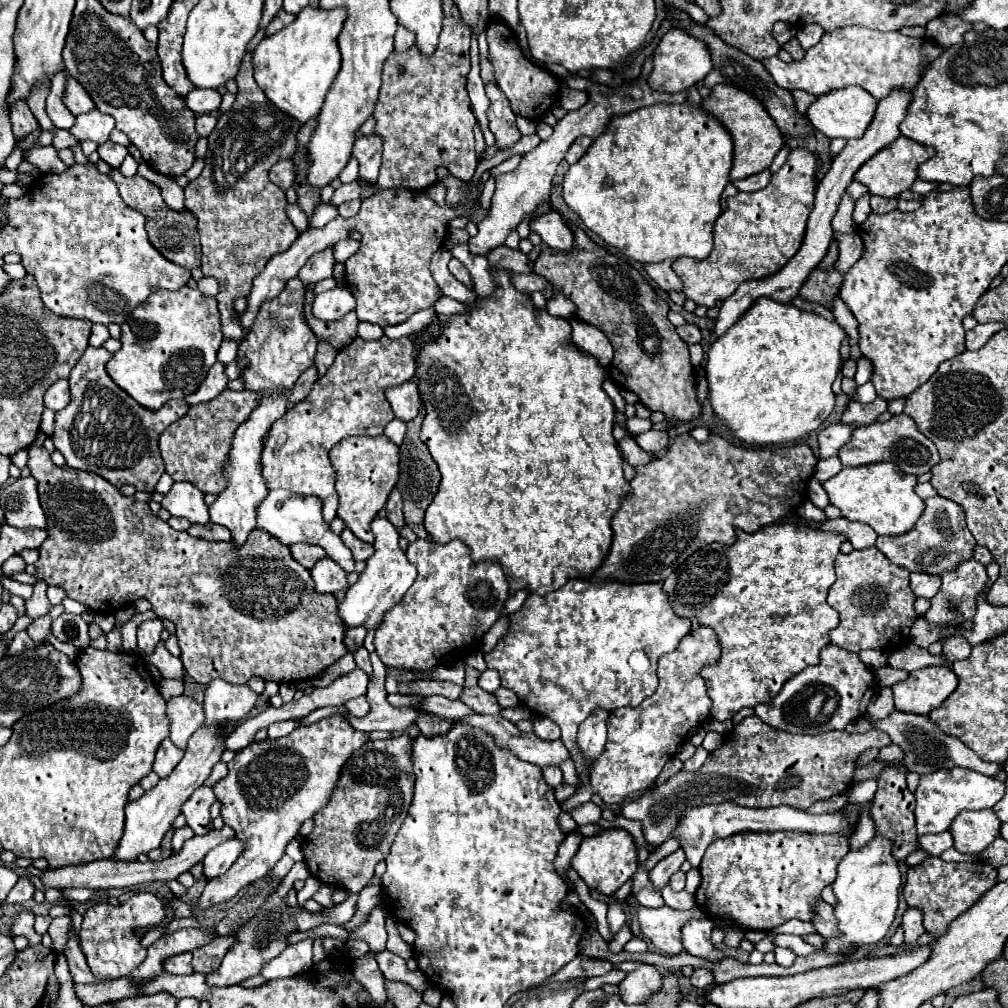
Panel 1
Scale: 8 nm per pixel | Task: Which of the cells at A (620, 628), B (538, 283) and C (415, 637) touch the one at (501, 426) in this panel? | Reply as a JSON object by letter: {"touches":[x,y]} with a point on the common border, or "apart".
{"A":{"touches":[558,587]},"B":{"touches":[517,288]},"C":{"touches":[476,560]}}

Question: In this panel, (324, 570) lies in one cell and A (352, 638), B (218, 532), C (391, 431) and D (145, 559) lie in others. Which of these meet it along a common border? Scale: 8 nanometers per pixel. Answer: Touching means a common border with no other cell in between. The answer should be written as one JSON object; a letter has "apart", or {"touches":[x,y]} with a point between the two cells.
{"A":"apart","B":"apart","C":"apart","D":{"touches":[315,588]}}

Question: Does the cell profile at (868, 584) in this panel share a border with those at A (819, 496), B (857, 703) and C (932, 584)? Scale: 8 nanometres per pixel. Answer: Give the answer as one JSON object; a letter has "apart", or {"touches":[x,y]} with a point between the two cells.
{"A":"apart","B":{"touches":[844,647]},"C":{"touches":[911,588]}}

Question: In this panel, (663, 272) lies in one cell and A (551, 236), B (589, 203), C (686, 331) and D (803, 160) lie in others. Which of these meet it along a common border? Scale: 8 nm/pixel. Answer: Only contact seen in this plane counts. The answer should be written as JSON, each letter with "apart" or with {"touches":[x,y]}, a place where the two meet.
{"A":"apart","B":{"touches":[658,262]},"C":"apart","D":{"touches":[677,275]}}

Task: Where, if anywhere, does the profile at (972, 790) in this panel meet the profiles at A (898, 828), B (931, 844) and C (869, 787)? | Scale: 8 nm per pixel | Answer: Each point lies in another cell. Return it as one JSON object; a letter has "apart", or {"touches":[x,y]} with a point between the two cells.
{"A":{"touches":[914,815]},"B":{"touches":[933,834]},"C":"apart"}

